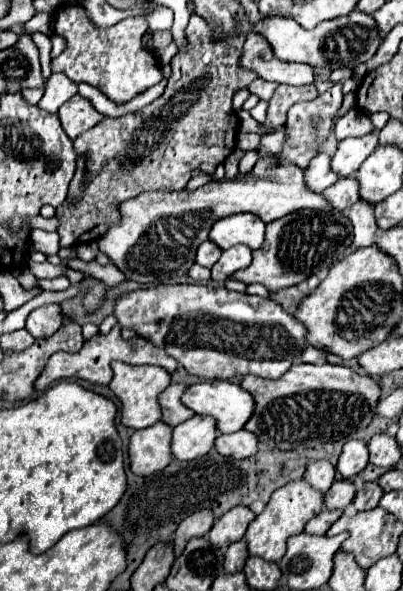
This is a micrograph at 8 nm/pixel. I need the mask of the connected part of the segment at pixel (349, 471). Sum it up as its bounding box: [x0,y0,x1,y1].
[336,441,368,479]

